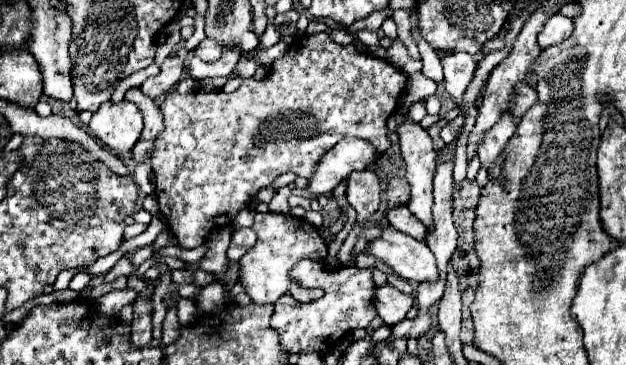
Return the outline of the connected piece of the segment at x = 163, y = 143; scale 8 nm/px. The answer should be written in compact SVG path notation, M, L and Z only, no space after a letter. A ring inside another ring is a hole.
M320 32L314 36L296 36L288 52L272 64L266 78L248 78L232 94L198 90L188 94L168 92L160 106L166 128L156 140L152 170L160 214L168 220L176 242L182 248L200 246L214 228L232 224L236 214L248 206L252 194L270 186L280 174L296 172L302 178L310 178L320 158L344 136L364 138L386 152L390 148L386 120L398 110L406 84L408 74L388 60L358 52L354 44L340 46L326 32Z

